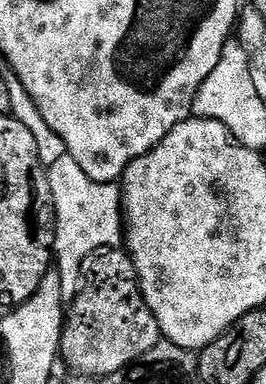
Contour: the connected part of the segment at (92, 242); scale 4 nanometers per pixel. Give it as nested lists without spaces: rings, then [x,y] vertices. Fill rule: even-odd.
[[[65,157],[47,170],[51,185],[51,200],[55,204],[55,244],[53,262],[61,276],[64,299],[70,300],[79,292],[85,263],[96,252],[119,248],[125,242],[123,200],[114,182],[89,180],[77,165],[77,160]]]

